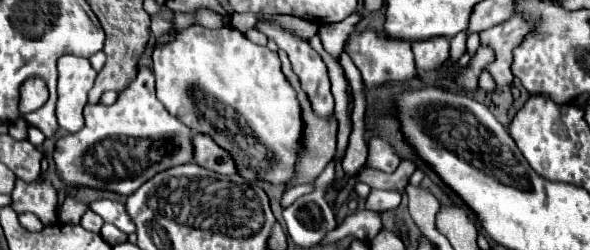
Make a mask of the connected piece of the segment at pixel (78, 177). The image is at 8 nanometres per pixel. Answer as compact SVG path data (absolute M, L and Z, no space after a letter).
M137 67L133 83L117 93L117 101L111 107L85 107L85 127L79 133L57 139L53 157L67 187L89 185L131 195L159 171L191 163L191 135L195 131L169 115L161 101L157 101L153 71L149 67Z

